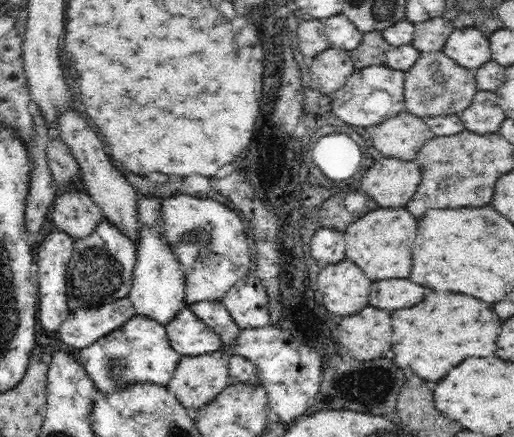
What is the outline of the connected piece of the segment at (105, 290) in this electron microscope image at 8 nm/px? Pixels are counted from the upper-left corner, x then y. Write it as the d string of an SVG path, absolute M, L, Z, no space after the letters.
M103 217L94 232L86 238L74 239L73 252L67 269L67 298L70 311L77 309L96 309L105 304L128 296L131 290L133 272L136 264L136 243L122 234L107 218Z

